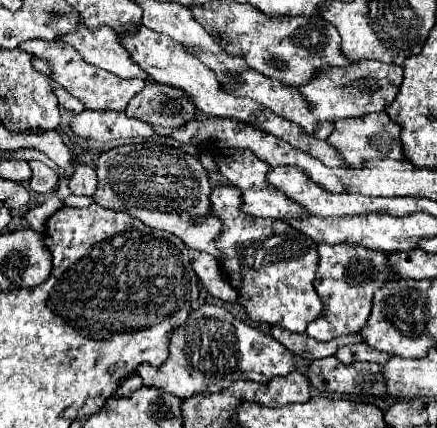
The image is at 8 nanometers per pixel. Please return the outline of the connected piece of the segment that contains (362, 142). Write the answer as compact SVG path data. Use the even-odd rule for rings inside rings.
M385 111L377 113L365 113L355 119L335 119L333 121L333 133L329 135L327 143L337 149L337 153L343 157L347 165L361 165L369 159L403 159L401 151L401 139L399 139L399 125L389 119Z

